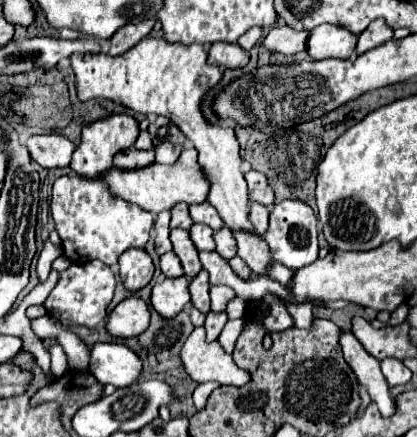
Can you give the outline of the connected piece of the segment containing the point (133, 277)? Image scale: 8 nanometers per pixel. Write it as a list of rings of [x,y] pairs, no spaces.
[[[132,248],[124,252],[124,256],[120,256],[120,278],[126,290],[136,292],[144,288],[152,280],[152,274],[154,274],[154,264],[146,254],[146,250]]]

